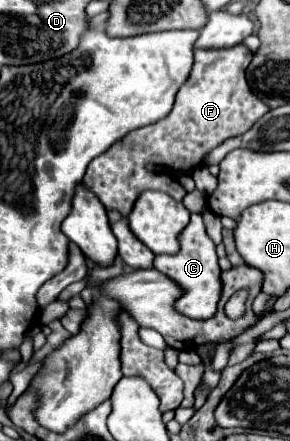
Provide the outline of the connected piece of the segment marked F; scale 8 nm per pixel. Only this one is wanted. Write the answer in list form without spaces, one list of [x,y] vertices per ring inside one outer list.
[[[235,45],[231,49],[197,49],[191,75],[179,89],[171,113],[155,125],[127,133],[127,137],[115,141],[115,145],[95,157],[87,167],[83,187],[95,193],[107,211],[119,211],[127,217],[135,199],[147,191],[147,185],[141,181],[145,165],[163,165],[185,173],[191,169],[197,171],[211,149],[233,135],[245,133],[269,111],[247,87],[245,69],[251,57],[253,53],[245,45]]]

